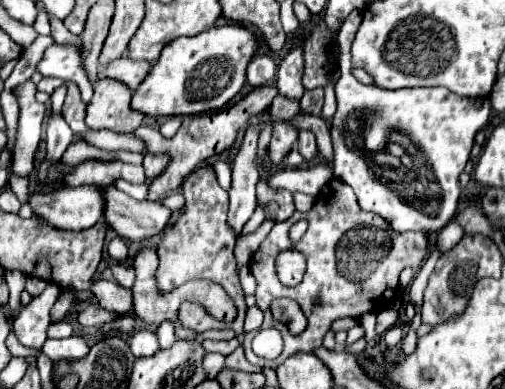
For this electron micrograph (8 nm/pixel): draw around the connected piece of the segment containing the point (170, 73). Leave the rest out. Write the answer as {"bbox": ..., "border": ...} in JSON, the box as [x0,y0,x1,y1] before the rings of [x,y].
{"bbox":[132,23,260,117],"border":[[[238,23],[222,25],[222,27],[214,25],[212,29],[206,29],[200,35],[174,39],[172,43],[168,43],[164,47],[160,59],[156,61],[156,65],[152,67],[152,71],[148,73],[144,83],[134,91],[132,107],[136,107],[138,111],[142,111],[144,115],[150,115],[150,117],[200,115],[200,113],[222,109],[230,99],[234,99],[242,91],[242,87],[246,83],[248,63],[256,57],[258,47],[260,45],[258,45],[258,39],[256,39],[254,31],[250,27],[238,25]]]}

